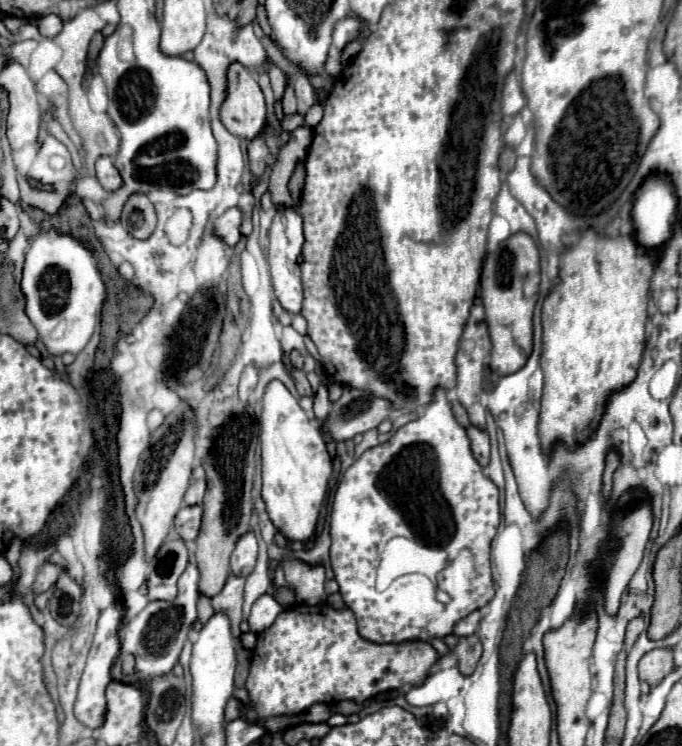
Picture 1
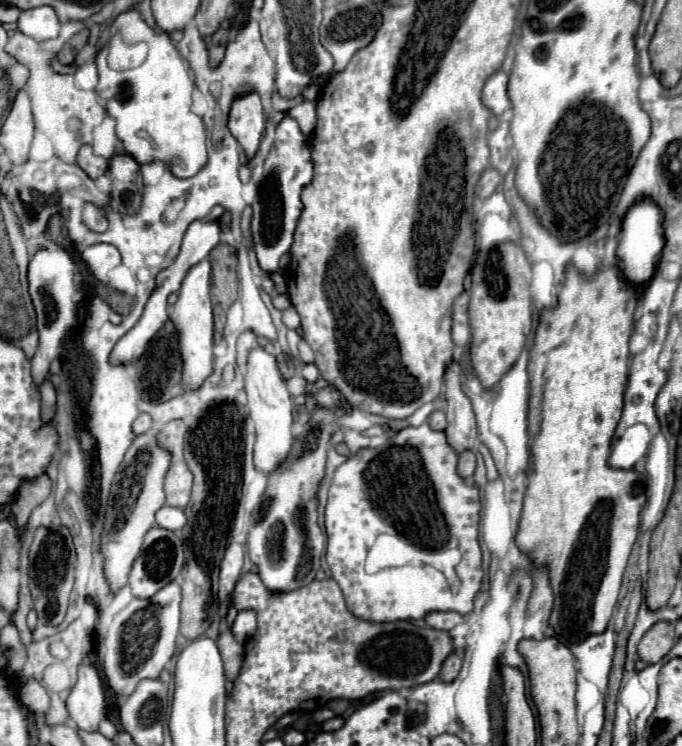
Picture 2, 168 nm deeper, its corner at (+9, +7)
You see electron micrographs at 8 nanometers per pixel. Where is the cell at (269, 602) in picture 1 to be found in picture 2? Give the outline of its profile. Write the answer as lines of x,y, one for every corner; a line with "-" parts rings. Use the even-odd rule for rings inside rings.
240,611
234,625
232,625
232,635
238,643
246,643
248,637
256,631
256,615
254,611

